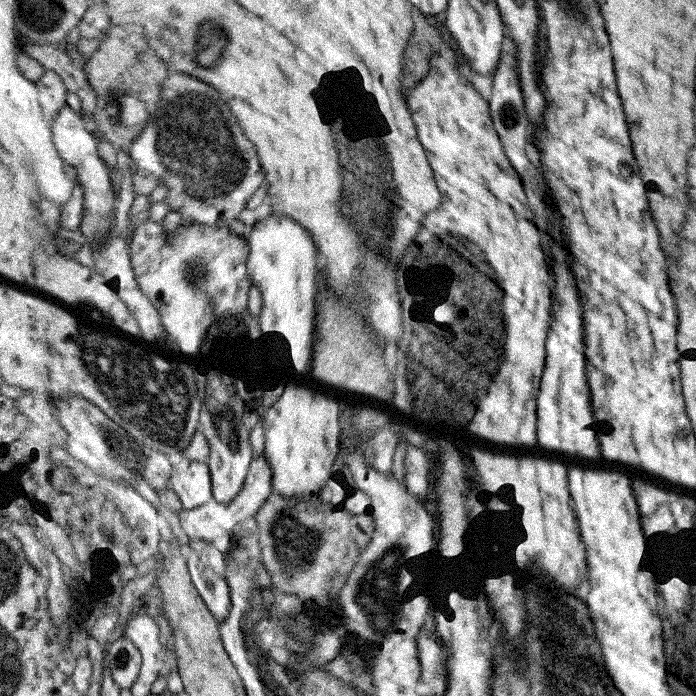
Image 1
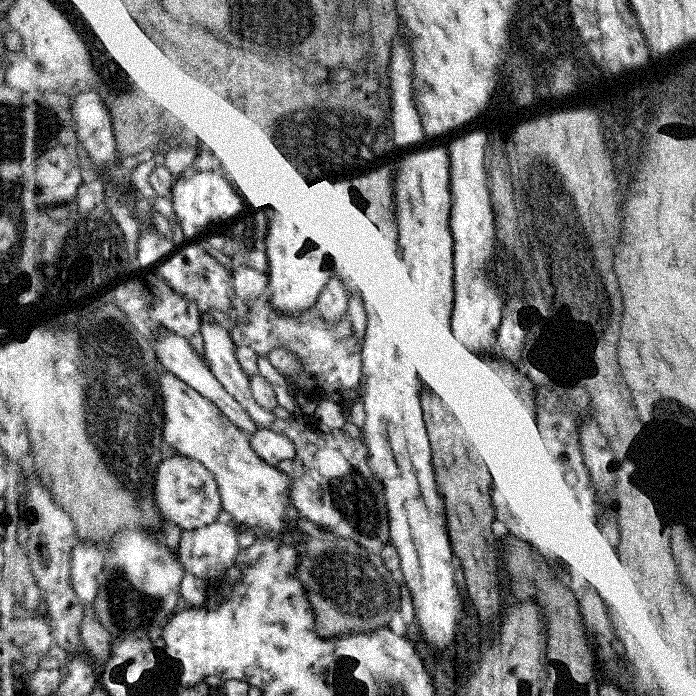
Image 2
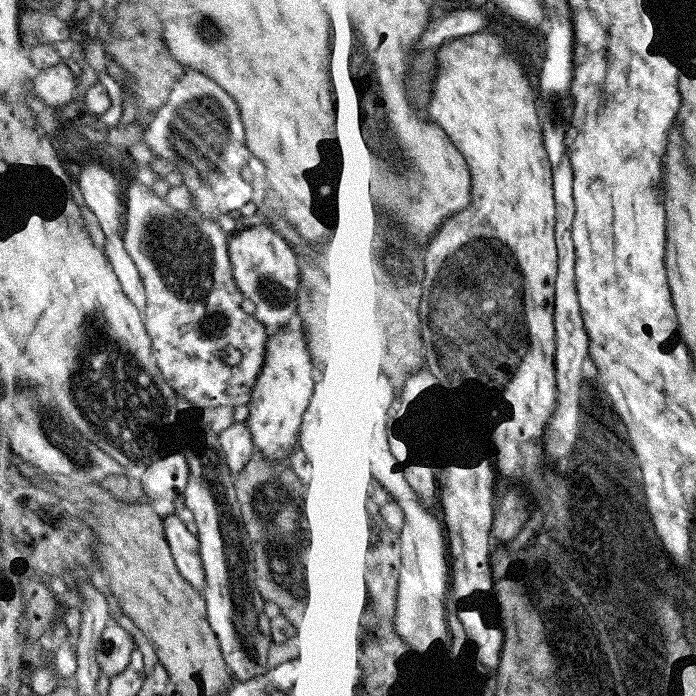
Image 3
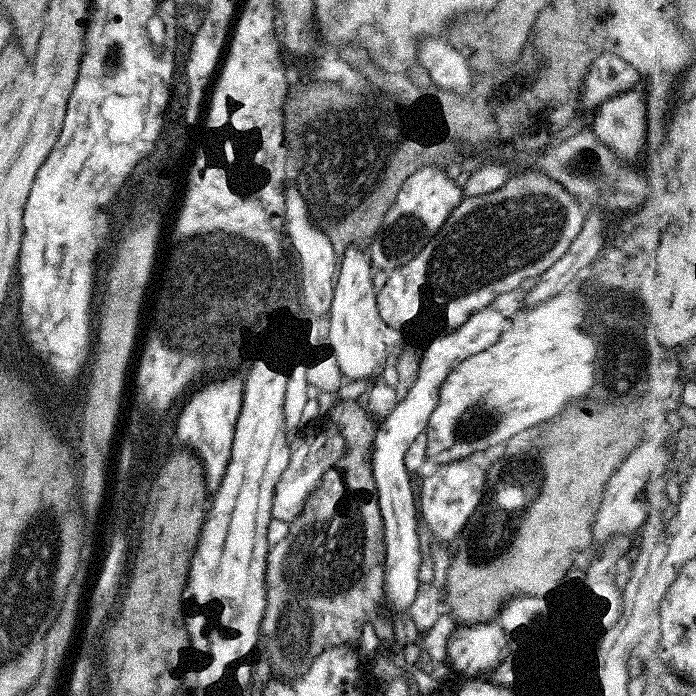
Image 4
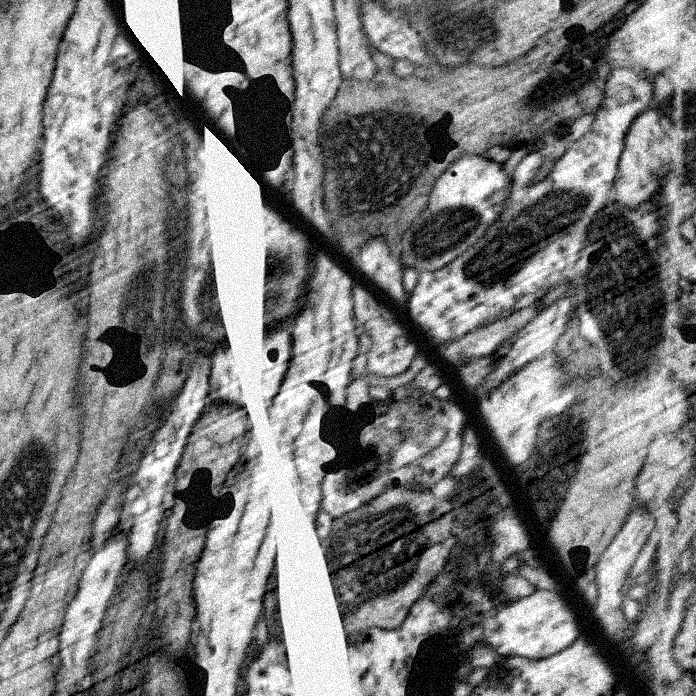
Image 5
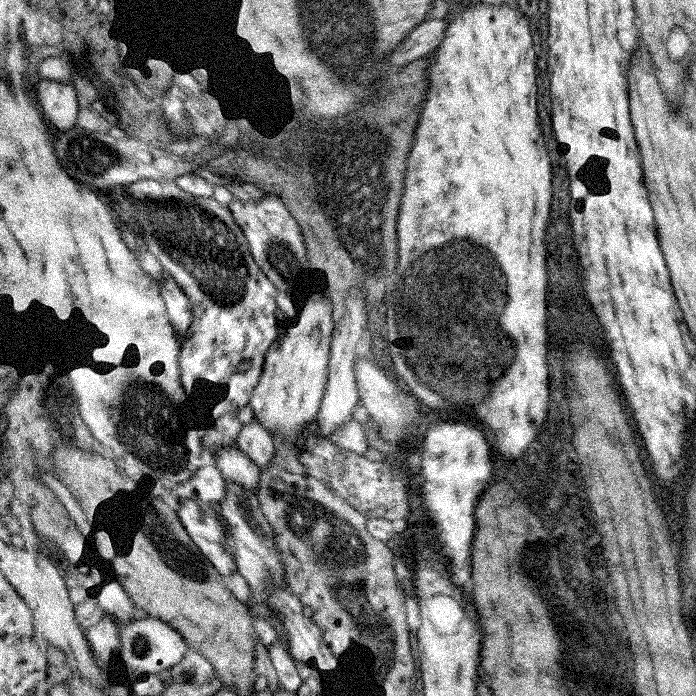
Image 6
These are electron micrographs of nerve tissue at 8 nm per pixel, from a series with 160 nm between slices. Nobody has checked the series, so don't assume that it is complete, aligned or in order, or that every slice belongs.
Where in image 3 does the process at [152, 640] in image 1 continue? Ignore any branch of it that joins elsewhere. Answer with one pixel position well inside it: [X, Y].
[128, 685]

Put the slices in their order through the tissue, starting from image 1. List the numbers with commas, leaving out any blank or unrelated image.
1, 3, 6, 4, 5, 2

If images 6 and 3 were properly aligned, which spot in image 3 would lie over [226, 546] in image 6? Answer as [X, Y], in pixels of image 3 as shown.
[195, 530]

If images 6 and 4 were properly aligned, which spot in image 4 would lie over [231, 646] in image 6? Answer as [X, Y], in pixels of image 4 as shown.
[453, 640]

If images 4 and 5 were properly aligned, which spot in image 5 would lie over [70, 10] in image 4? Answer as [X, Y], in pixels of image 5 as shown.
[42, 7]

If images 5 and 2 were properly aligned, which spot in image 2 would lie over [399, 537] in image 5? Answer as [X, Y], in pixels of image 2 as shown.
[317, 555]

